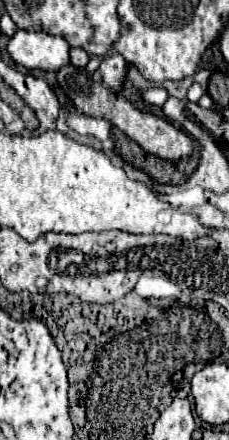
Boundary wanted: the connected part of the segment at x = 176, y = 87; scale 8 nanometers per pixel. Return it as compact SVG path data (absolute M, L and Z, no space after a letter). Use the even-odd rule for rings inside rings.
M180 80L180 82L164 82L162 86L170 92L170 96L186 98L186 90L188 90L188 82L186 80Z

